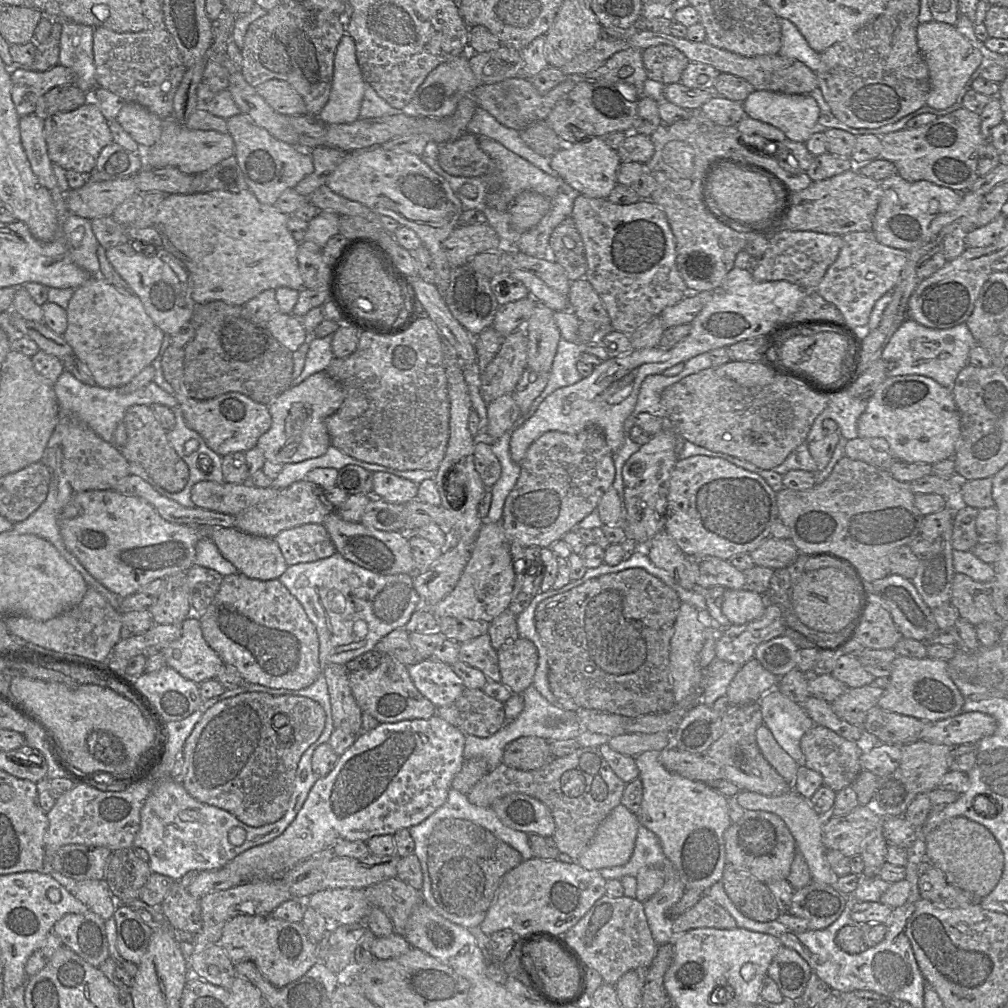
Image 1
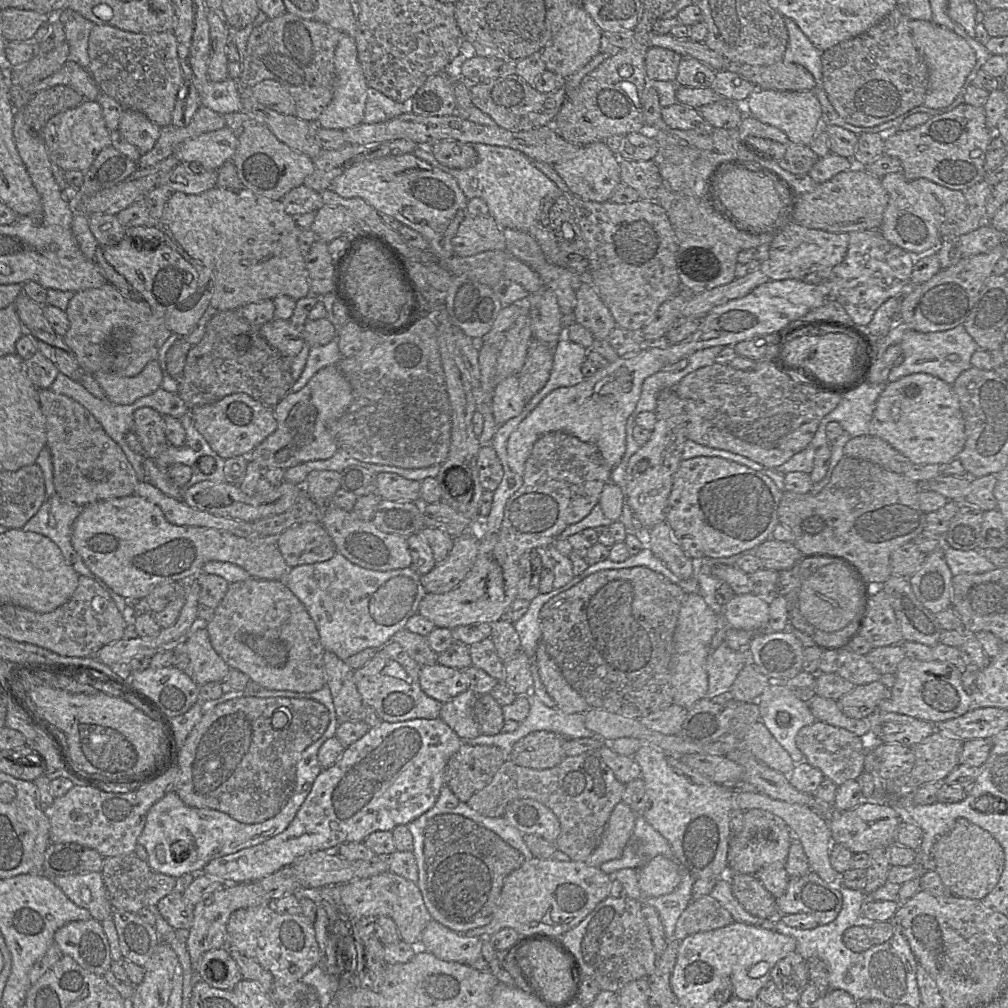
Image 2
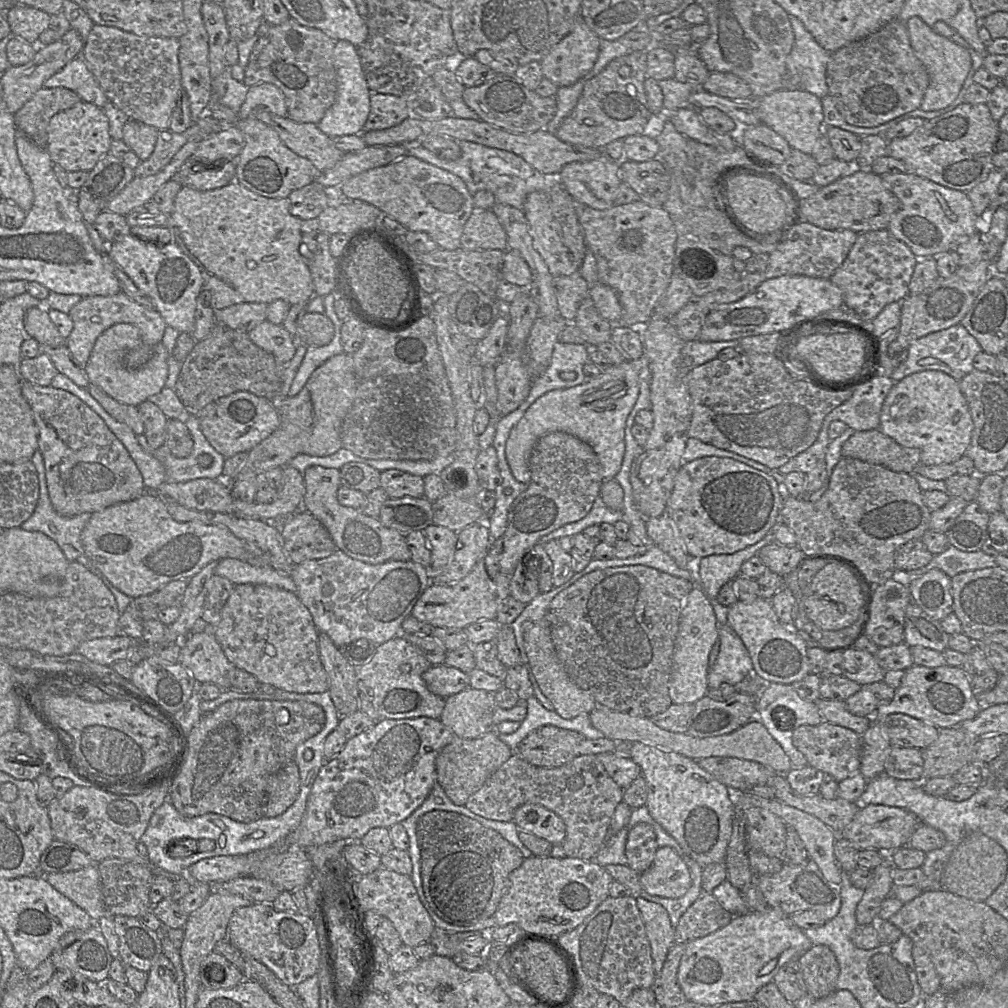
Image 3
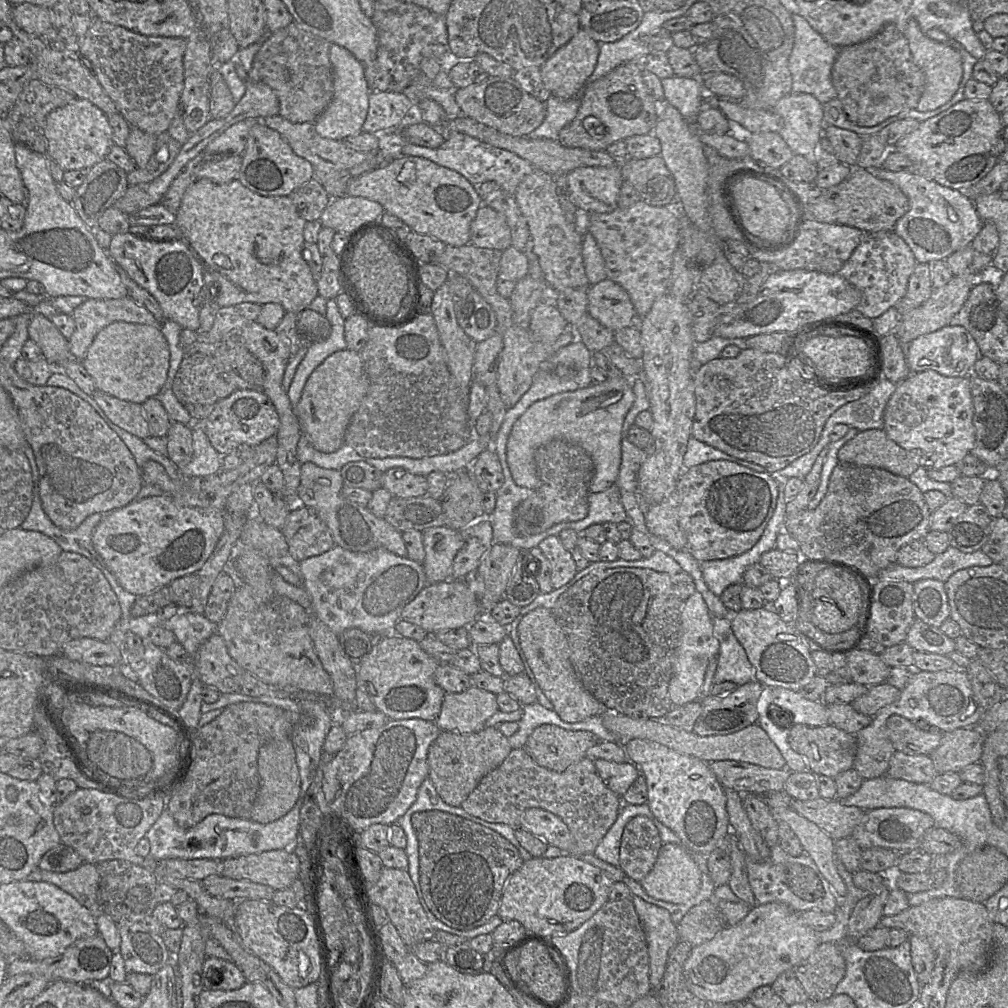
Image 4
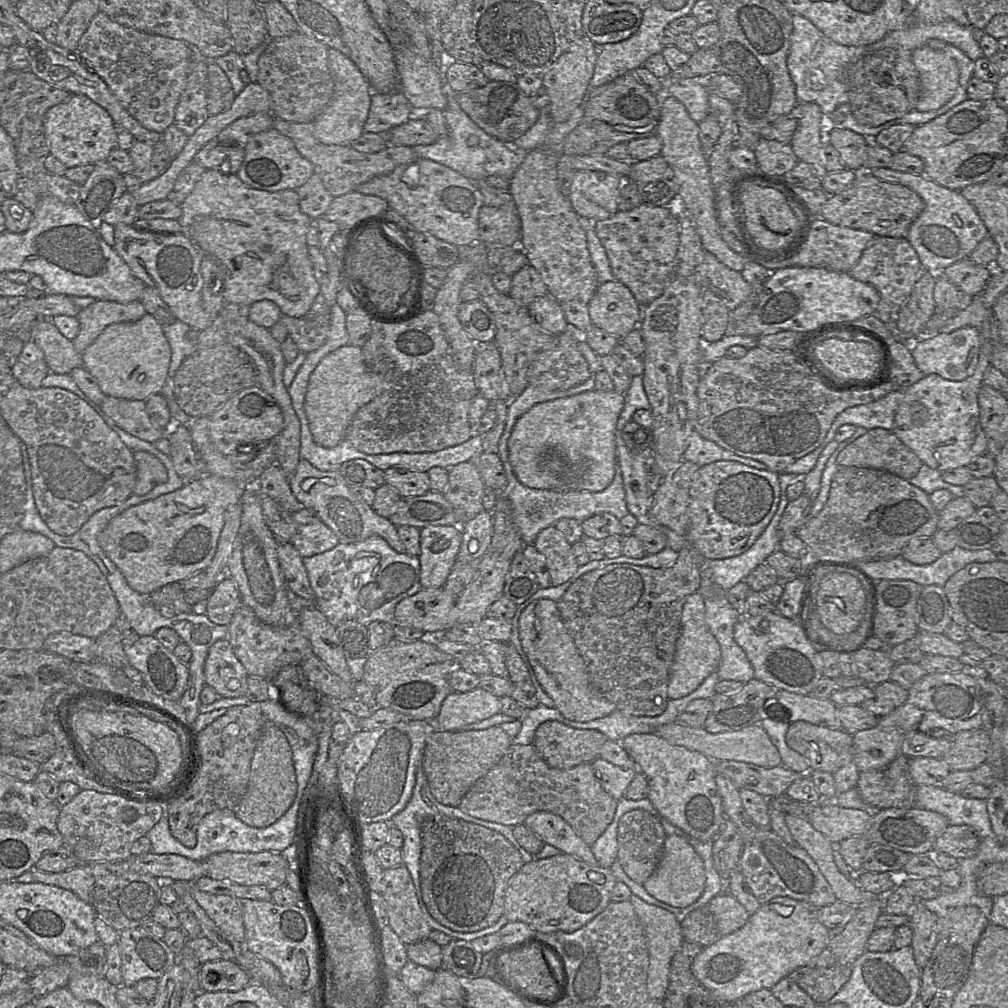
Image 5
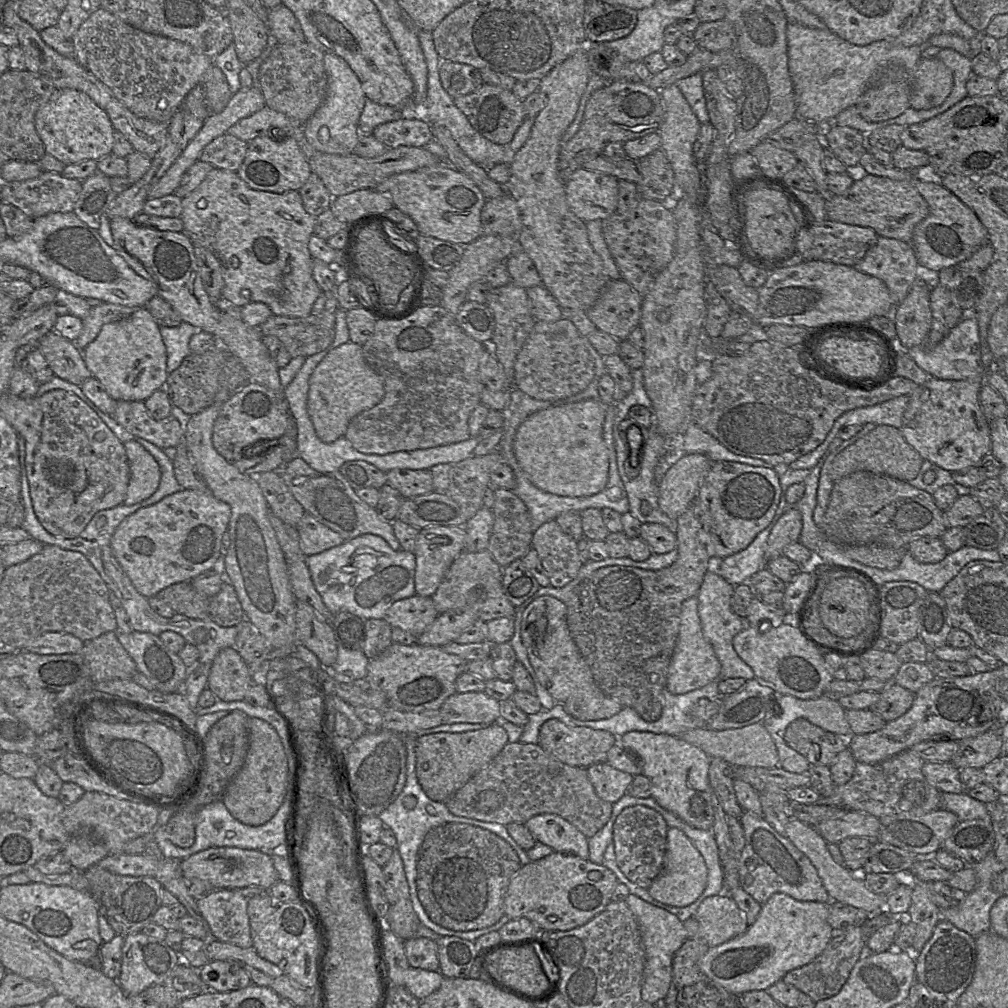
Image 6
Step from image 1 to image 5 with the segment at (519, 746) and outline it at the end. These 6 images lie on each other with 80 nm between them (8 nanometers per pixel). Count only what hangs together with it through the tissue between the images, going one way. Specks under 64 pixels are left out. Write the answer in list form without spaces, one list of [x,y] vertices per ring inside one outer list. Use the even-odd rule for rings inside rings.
[[[550,720],[536,730],[533,746],[551,767],[567,769],[599,757],[608,738],[598,730],[576,729]]]

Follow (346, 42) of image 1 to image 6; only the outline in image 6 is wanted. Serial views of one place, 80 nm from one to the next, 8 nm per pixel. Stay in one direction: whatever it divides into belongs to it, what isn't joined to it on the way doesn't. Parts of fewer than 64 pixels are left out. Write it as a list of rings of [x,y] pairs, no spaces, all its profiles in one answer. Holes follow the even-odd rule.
[[[325,53],[323,62],[328,79],[326,97],[315,113],[303,124],[304,135],[308,143],[320,152],[349,155],[354,152],[361,135],[358,122],[366,96],[359,78],[343,58]]]

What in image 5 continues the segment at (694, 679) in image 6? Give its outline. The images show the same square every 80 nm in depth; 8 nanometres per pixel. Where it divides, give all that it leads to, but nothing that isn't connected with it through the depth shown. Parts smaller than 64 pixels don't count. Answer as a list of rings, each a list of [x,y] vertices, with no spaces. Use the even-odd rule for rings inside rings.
[[[701,592],[689,595],[683,605],[680,634],[670,668],[668,698],[680,699],[692,693],[720,664],[720,645],[705,621],[705,601]]]

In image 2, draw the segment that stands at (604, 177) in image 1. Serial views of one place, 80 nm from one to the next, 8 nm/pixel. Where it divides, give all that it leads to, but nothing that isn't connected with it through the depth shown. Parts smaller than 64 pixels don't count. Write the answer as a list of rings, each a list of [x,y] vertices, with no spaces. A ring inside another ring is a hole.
[[[605,141],[593,142],[580,148],[576,156],[553,165],[555,171],[563,179],[568,189],[586,201],[606,202],[620,180],[620,158],[612,153]]]

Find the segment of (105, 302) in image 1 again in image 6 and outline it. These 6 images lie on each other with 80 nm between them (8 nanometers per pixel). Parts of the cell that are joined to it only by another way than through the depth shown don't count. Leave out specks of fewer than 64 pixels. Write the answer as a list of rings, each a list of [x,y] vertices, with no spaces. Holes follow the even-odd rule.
[[[100,303],[91,307],[83,320],[83,329],[78,338],[73,341],[80,350],[83,350],[99,334],[104,324],[115,322],[129,317],[138,308],[112,303]]]

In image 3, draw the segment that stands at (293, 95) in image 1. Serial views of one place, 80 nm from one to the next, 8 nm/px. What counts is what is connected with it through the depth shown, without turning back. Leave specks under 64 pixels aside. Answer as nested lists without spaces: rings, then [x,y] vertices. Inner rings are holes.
[[[271,83],[250,86],[245,101],[237,111],[239,119],[254,117],[256,110],[267,110],[280,117],[287,116],[287,105],[283,92]]]

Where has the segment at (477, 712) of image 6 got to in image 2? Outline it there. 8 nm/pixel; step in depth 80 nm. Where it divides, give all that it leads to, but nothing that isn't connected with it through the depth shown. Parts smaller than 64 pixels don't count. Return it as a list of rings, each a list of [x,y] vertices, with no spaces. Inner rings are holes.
[[[468,689],[444,703],[440,718],[458,735],[462,741],[468,741],[481,734],[473,715],[477,694]]]

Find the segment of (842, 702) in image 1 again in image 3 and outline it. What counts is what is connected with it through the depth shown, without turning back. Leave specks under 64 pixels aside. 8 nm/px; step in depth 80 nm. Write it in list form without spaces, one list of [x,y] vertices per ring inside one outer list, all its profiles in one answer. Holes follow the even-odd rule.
[[[884,681],[861,686],[861,689],[845,700],[850,713],[871,718],[883,704],[889,703],[895,695],[895,689]]]

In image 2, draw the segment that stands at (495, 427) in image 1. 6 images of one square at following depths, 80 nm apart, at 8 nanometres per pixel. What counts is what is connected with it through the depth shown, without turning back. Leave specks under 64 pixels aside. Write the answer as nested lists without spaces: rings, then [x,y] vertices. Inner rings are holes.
[[[518,375],[497,380],[491,396],[491,408],[498,426],[518,416],[526,405],[526,398],[520,386]]]

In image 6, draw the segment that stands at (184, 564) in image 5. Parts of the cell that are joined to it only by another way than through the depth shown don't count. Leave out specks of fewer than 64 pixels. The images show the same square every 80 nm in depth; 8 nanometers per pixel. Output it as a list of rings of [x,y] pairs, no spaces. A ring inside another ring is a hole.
[[[182,489],[127,516],[112,535],[111,549],[136,590],[143,596],[151,598],[172,584],[191,581],[206,570],[221,567],[223,535],[227,532],[230,517],[230,506],[215,498],[209,489]]]

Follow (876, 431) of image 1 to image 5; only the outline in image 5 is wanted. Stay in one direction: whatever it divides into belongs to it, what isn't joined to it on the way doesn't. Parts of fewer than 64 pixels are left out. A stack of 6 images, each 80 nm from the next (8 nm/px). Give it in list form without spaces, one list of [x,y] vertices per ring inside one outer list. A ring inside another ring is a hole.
[[[981,337],[978,364],[971,376],[961,381],[952,381],[932,373],[910,386],[901,387],[904,396],[896,411],[893,433],[918,456],[923,464],[944,472],[967,466],[977,456],[987,453],[987,438],[979,420],[978,392],[984,383],[984,373],[991,365],[991,353],[991,338]]]

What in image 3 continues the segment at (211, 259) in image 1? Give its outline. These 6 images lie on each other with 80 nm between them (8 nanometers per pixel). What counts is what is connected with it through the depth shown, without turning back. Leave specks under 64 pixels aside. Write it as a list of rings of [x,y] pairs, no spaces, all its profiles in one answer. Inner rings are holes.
[[[237,181],[215,188],[212,190],[195,190],[190,187],[182,187],[177,193],[174,201],[174,208],[169,216],[167,227],[171,231],[171,242],[175,243],[184,254],[186,254],[199,268],[203,278],[203,289],[210,293],[210,304],[215,310],[221,310],[231,305],[239,303],[265,303],[270,304],[275,300],[281,299],[290,305],[307,303],[315,294],[310,269],[307,262],[299,252],[301,242],[301,223],[302,220],[290,214],[290,202],[287,198],[267,198],[260,196]]]

